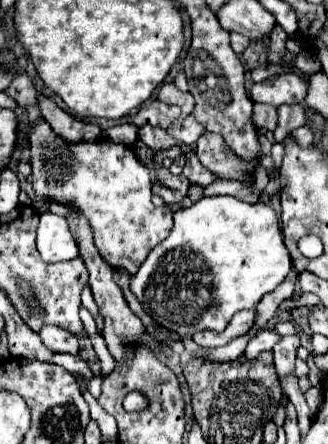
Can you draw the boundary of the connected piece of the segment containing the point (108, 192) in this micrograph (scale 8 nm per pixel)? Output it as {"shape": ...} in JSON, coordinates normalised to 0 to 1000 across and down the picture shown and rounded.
{"shape":[[[122,273],[104,282],[91,304],[104,430],[146,448],[189,457],[213,453],[238,462],[280,507],[287,547],[311,583],[335,601],[415,615],[463,556],[512,534],[524,516],[524,480],[512,466],[463,462],[457,385],[415,358],[396,331],[305,327],[305,336],[274,340],[287,349],[250,345],[256,340],[244,340],[244,327],[201,327],[201,318],[183,318],[183,309],[159,304],[146,277]]]}

